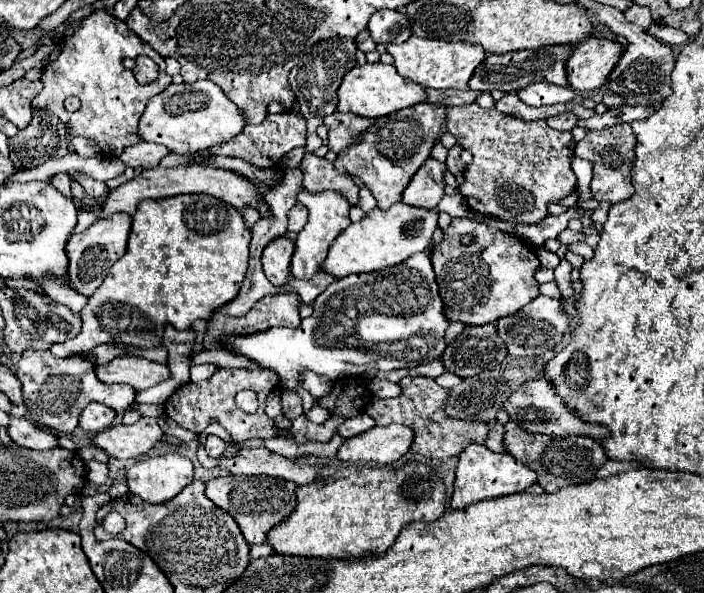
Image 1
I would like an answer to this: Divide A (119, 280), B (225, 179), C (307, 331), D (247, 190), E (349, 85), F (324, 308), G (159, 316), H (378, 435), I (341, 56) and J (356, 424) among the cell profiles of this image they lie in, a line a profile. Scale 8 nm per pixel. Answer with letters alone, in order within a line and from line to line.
A G
B D
C F
E
H
I
J

